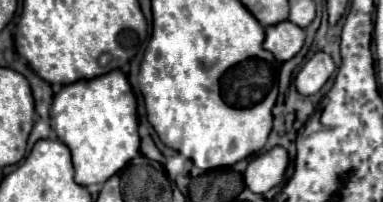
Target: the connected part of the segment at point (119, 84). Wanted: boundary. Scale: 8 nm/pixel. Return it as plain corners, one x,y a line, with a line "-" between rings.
121,70
63,86
51,106
51,128
71,150
75,182
81,186
107,182
129,160
139,156
137,100

